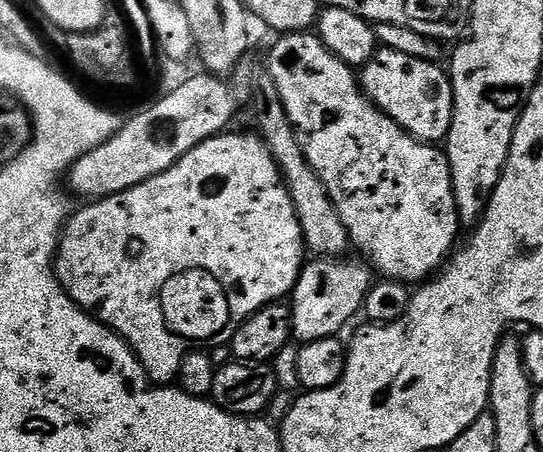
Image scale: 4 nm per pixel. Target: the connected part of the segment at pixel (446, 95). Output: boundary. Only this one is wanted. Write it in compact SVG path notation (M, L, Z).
M382 48L376 49L373 57L361 68L363 93L381 112L385 112L403 130L408 130L414 138L423 142L439 144L451 130L451 121L455 115L455 93L446 69L434 62L426 62L417 56L405 56L405 52L393 52Z

